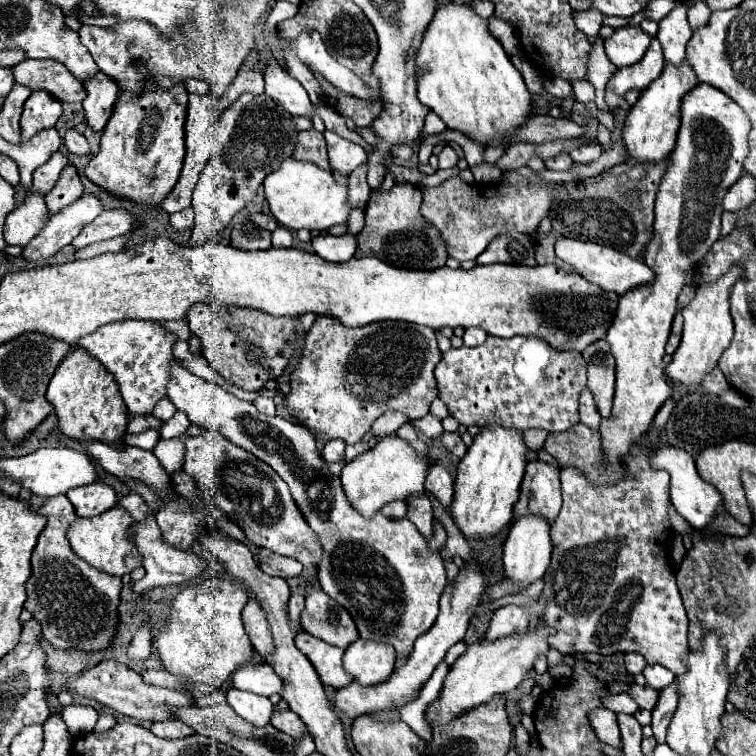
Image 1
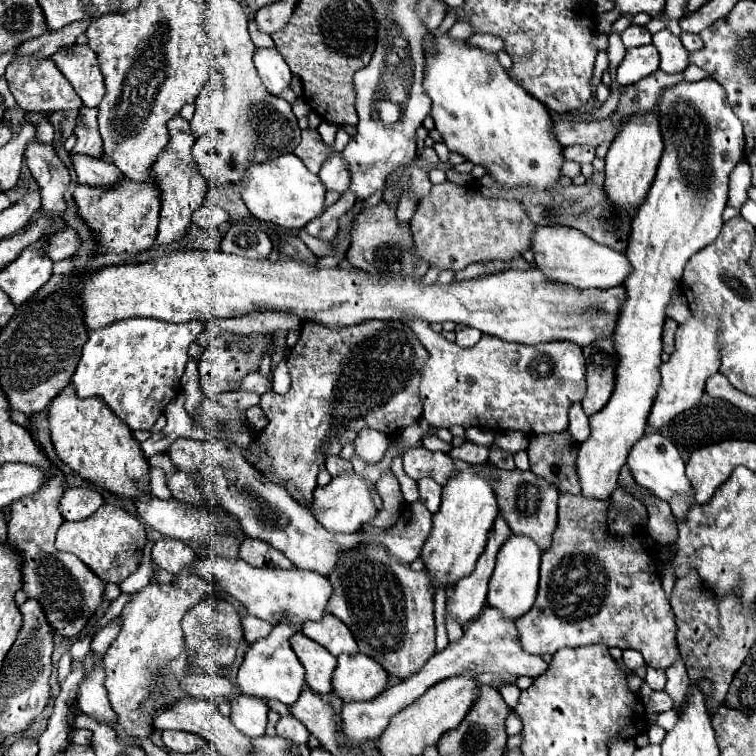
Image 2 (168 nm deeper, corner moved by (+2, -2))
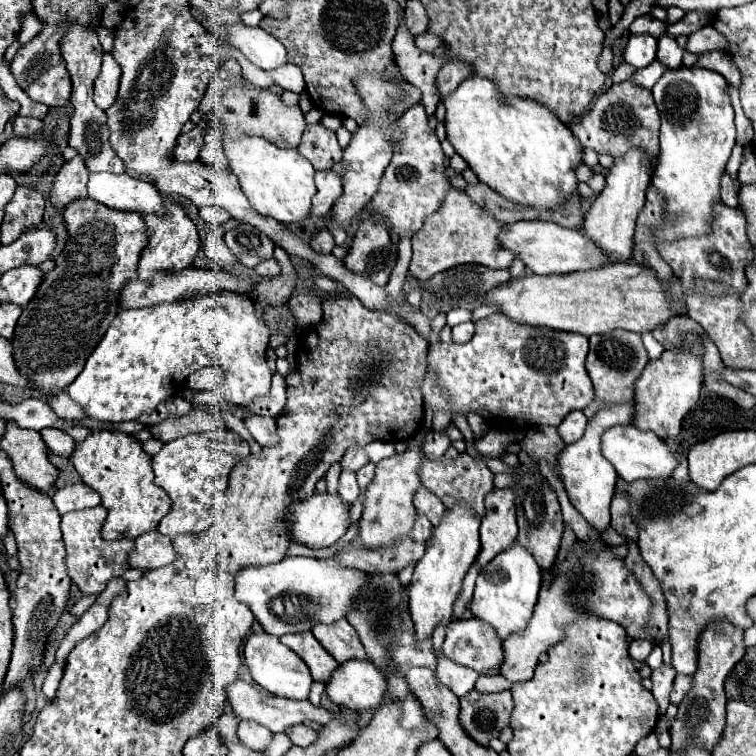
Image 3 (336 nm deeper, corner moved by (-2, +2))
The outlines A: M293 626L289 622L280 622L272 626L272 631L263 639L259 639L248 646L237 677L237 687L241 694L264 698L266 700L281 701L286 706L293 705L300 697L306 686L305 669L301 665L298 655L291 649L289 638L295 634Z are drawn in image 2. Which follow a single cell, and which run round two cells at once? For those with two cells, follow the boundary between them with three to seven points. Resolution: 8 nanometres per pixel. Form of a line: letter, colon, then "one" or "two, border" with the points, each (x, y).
A: one

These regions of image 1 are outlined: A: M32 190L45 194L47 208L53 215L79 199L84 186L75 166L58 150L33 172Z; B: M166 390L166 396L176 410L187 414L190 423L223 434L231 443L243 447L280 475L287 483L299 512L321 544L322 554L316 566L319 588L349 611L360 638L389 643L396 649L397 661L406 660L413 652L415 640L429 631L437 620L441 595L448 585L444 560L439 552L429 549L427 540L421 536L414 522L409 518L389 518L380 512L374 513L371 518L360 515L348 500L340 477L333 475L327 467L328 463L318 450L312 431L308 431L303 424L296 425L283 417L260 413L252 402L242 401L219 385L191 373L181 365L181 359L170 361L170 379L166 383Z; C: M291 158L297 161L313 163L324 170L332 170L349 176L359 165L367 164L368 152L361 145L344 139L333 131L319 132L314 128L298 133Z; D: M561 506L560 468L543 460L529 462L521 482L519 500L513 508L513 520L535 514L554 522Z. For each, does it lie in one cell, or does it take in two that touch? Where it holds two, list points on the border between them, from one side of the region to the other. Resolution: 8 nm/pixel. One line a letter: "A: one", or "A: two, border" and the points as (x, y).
A: two, border (70, 164), (61, 172), (46, 194)
B: one
C: two, border (322, 132), (326, 151), (331, 169)
D: one

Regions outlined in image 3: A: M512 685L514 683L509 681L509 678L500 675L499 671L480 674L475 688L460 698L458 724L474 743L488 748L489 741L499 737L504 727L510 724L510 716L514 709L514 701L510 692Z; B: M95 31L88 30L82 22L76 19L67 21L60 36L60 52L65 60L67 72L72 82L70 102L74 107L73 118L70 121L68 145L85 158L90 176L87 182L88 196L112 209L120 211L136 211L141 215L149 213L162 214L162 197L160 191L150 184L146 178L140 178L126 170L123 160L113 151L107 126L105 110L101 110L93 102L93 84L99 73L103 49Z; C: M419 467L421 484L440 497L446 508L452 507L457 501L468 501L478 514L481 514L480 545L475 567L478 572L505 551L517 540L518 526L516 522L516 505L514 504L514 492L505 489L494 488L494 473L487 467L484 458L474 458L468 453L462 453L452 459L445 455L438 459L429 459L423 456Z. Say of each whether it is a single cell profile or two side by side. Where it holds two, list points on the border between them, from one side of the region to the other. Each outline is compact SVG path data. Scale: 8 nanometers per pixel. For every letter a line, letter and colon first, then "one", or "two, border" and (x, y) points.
A: two, border (475, 688), (481, 692), (509, 690)
B: two, border (126, 171), (118, 173), (107, 171), (90, 172)
C: two, border (493, 487), (483, 499), (485, 509), (483, 516)

